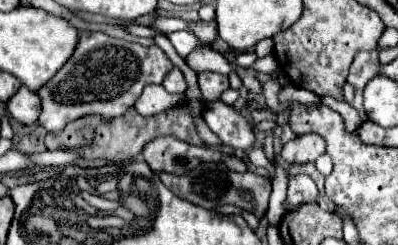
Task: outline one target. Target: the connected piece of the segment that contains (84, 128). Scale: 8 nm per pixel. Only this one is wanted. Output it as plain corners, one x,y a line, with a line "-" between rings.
181,104
181,106
169,108
167,112
149,116
149,118
137,114
135,108
129,108
123,116
113,118
113,120
103,120
99,116
85,116
85,118
69,122
59,132
49,132
45,136
45,146
47,146
47,150
53,150
53,148
73,150
73,152
79,152
83,158
107,158
117,164
117,162
133,160
135,154
139,154
147,142
151,142
159,136
175,136
175,138
179,138
187,144
195,144
195,146
203,144
201,138
197,136
189,108
185,104

